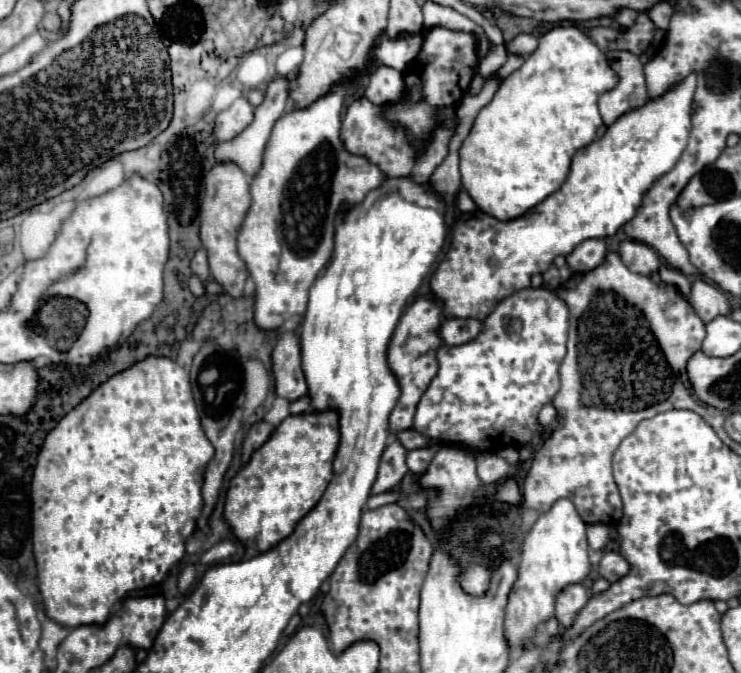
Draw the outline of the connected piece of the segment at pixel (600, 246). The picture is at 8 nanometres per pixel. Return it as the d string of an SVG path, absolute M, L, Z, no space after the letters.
M591 238L581 242L581 246L577 246L569 256L567 256L567 264L571 268L571 272L589 272L593 268L597 268L603 258L607 254L607 246L605 240L601 238Z

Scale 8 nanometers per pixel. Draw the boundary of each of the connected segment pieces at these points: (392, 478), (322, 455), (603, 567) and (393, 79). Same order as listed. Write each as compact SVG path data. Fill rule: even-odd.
M393 440L385 448L385 452L381 456L381 464L379 464L379 474L377 474L377 480L371 488L371 494L387 492L401 482L401 478L407 474L405 454L407 454L407 450L397 440Z
M337 410L309 412L309 414L289 414L269 436L269 440L253 452L251 462L231 480L229 502L225 500L225 518L233 528L233 534L245 546L257 546L259 552L267 552L285 540L297 522L319 502L333 476L333 458L339 446L339 414Z
M607 550L599 564L599 574L609 582L617 582L629 572L629 562L615 550Z
M379 66L371 72L369 84L365 88L365 96L379 106L395 104L405 94L405 82L399 70L393 70L389 66Z

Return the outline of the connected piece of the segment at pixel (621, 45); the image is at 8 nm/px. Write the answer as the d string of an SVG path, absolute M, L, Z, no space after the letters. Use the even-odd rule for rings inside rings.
M639 14L637 22L627 30L615 30L615 28L593 28L591 38L603 48L603 50L629 50L635 56L641 56L653 42L655 24L647 14Z

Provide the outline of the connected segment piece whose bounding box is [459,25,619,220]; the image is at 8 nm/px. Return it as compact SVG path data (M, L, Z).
M555 26L543 34L537 50L525 58L519 70L501 82L493 100L481 108L469 136L461 144L461 184L477 208L499 220L513 220L559 190L569 174L573 154L591 144L597 128L603 124L597 108L599 96L611 90L617 80L605 52L579 27Z

